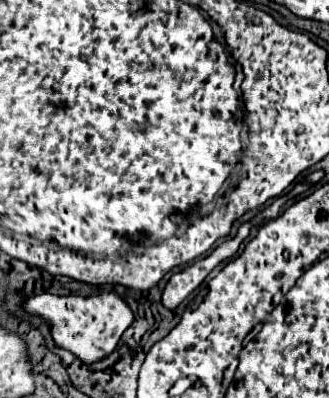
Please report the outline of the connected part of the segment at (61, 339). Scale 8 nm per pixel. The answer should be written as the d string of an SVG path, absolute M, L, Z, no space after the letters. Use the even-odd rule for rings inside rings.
M41 293L41 295L29 297L23 303L23 311L45 319L47 325L51 327L55 347L71 351L85 365L91 365L109 357L117 349L117 343L121 335L125 333L125 329L133 323L131 309L115 293L103 293L103 295L91 295L91 297L79 297L79 295L59 297L51 293Z

